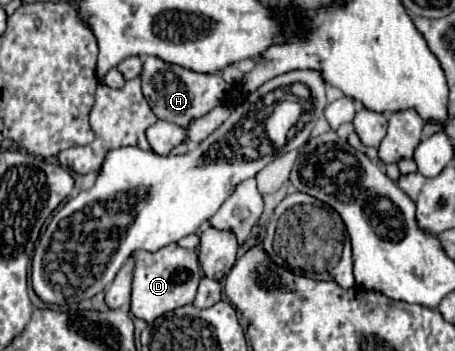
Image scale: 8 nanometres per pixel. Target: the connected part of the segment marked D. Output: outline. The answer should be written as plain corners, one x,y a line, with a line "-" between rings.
168,244
156,252
138,250
134,280
132,280
130,312
140,320
152,322
164,312
172,312
180,306
192,304
198,282
200,282
200,264
198,264
198,256
194,250
180,248
178,244

